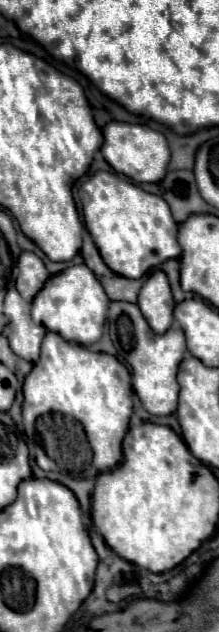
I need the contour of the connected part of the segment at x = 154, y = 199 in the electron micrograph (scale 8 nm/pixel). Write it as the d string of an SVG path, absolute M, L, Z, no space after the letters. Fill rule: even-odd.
M97 171L83 187L87 195L79 195L85 225L107 267L117 275L141 279L151 269L181 255L177 245L177 223L169 213L169 205L153 193L143 191L131 181L111 171Z

